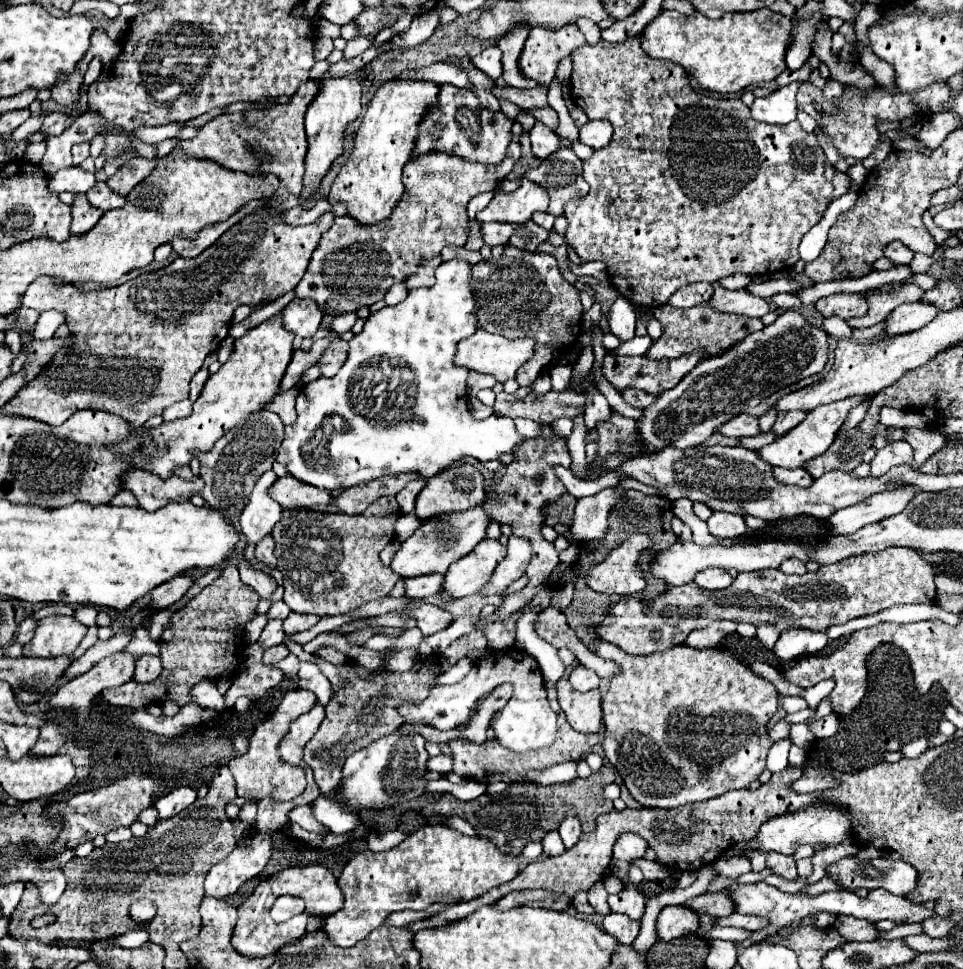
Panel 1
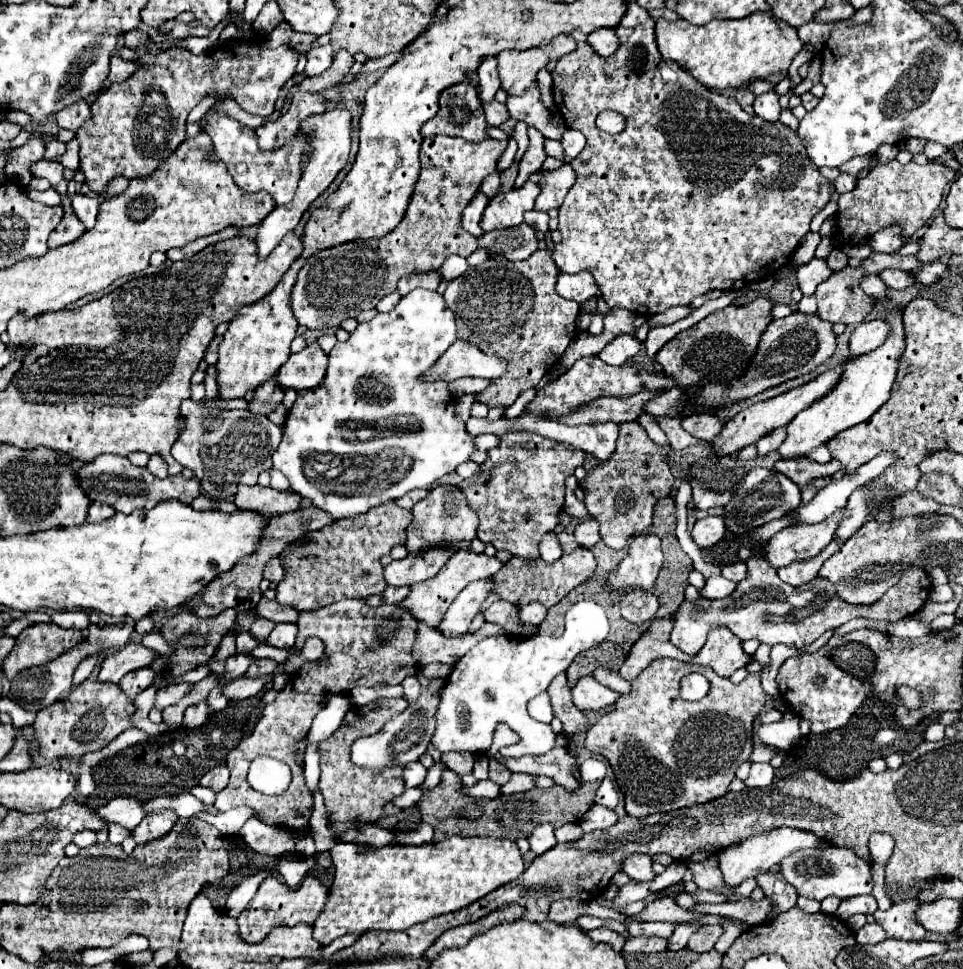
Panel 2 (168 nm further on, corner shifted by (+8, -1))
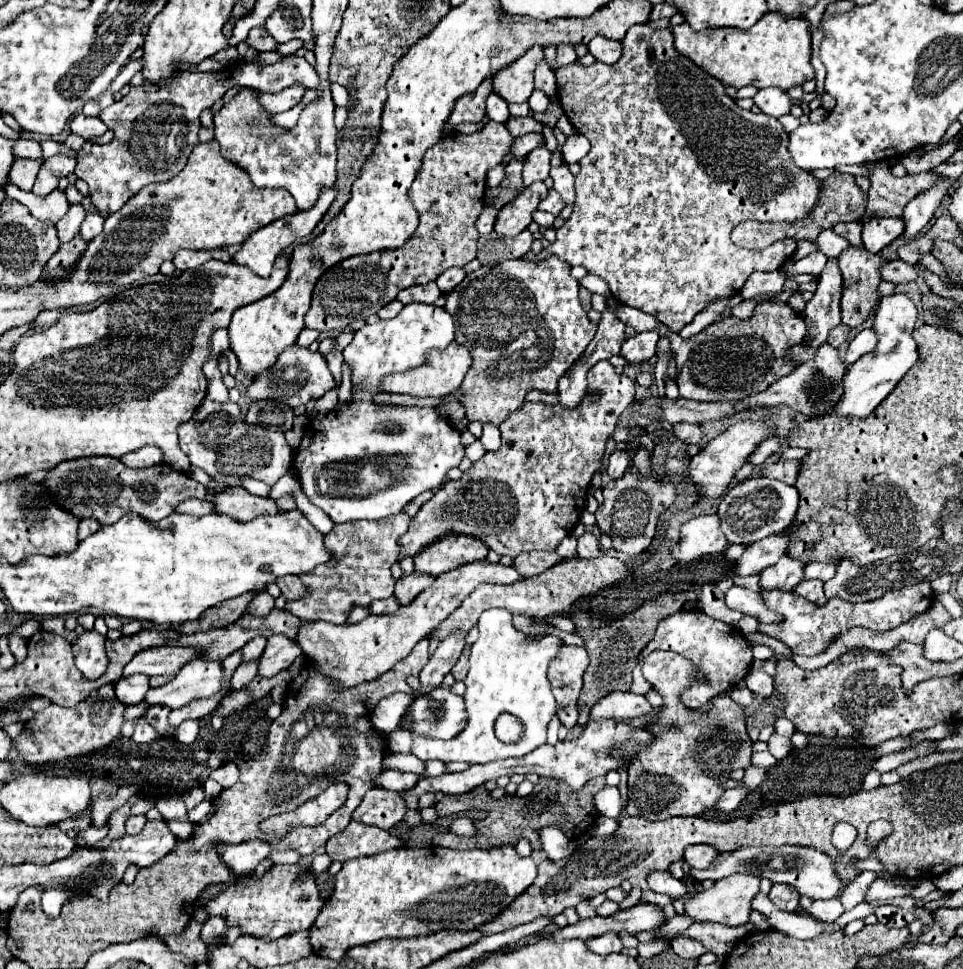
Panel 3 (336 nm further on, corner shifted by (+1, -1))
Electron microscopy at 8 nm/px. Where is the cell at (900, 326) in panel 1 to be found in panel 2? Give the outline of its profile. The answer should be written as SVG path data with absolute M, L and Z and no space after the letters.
M882 319L860 323L850 335L850 345L848 345L850 357L874 351L884 343L884 337L888 337L888 325L884 325Z

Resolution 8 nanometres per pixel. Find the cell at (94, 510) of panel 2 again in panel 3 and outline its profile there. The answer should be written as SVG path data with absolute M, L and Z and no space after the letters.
M93 517L83 519L83 521L81 521L81 525L79 525L79 541L81 541L81 539L85 539L85 537L89 537L91 533L95 533L99 527L101 527L101 525L99 525L99 521L95 521Z

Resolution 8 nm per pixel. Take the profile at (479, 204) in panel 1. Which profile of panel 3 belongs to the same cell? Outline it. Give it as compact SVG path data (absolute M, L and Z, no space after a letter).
M485 203L483 207L485 207L483 213L477 217L477 231L481 235L489 235L493 231L493 223L495 223L495 217L497 217L497 209L491 203Z

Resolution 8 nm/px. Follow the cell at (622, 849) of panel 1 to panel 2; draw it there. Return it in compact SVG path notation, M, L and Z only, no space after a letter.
M644 855L628 857L628 861L624 861L624 873L634 881L652 881L656 877L652 871L652 859Z

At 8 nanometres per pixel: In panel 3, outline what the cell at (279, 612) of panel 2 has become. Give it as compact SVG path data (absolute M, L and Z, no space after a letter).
M473 561L471 565L461 565L459 569L453 569L451 573L443 573L435 579L435 583L419 593L415 601L409 605L399 607L391 615L369 615L367 619L355 623L355 625L331 625L327 621L301 621L303 629L299 629L299 647L303 649L303 655L313 659L323 675L337 679L343 687L359 685L363 681L375 679L381 673L389 671L397 661L405 659L415 643L419 643L423 637L431 635L437 625L441 625L461 603L463 599L481 583L515 583L519 579L519 573L513 567L501 565L501 563L489 563Z

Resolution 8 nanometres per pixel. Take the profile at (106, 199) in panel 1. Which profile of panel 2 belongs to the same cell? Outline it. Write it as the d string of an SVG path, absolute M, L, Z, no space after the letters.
M74 195L74 199L72 199L72 209L74 209L76 217L84 223L86 229L94 227L96 215L98 215L98 207L100 207L100 201L96 197Z

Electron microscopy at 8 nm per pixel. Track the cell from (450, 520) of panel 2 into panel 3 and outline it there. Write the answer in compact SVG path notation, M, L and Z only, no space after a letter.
M449 533L447 537L439 537L439 541L433 541L431 545L427 545L427 549L421 549L419 555L413 557L415 571L437 577L459 565L485 559L487 551L489 549L483 547L479 537Z

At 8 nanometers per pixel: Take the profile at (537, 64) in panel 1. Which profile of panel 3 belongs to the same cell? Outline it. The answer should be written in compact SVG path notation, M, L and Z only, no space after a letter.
M535 45L513 65L501 69L493 77L493 89L509 103L523 103L533 93L533 71L545 59L545 47Z

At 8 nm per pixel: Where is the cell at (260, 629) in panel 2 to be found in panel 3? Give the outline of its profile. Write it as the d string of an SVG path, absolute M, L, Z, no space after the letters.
M255 637L255 641L249 641L241 651L243 651L243 661L249 661L249 659L255 659L255 657L261 657L263 649L265 649L265 637Z

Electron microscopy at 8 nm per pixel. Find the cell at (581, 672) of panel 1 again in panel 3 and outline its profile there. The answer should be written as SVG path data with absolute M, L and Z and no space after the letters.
M631 691L623 693L609 693L607 697L601 697L593 707L589 717L591 719L631 719L651 713L651 705L643 695L635 695Z

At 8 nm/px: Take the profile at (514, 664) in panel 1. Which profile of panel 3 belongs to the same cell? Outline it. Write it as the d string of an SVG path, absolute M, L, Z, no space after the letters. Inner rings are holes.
M487 609L479 617L479 639L471 647L469 673L465 677L465 707L467 725L459 737L449 740L417 737L413 745L413 755L419 759L439 759L465 761L465 763L487 763L507 757L523 757L535 751L547 741L547 725L555 711L555 697L547 679L547 669L551 661L559 655L563 639L559 635L545 635L531 639L511 625L511 613L507 609ZM509 711L519 717L525 725L525 737L517 745L505 745L495 737L493 725L499 713Z

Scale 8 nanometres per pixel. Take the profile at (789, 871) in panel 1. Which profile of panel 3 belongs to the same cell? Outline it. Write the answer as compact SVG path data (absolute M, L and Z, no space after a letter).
M773 885L769 891L771 903L781 911L795 911L799 907L799 893L791 889L791 885Z

